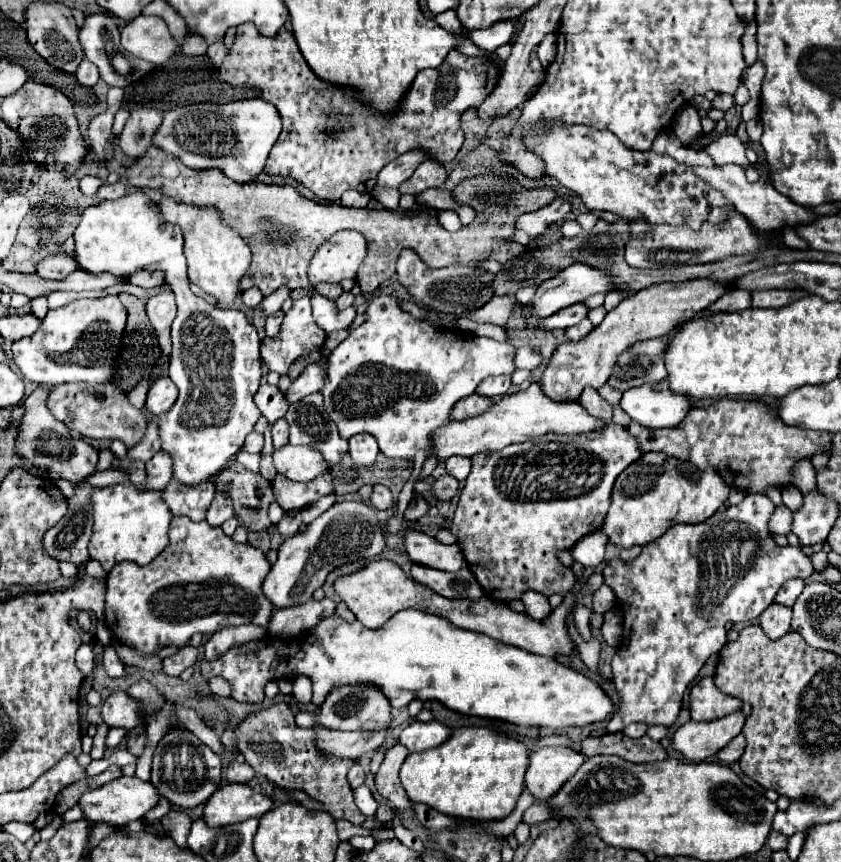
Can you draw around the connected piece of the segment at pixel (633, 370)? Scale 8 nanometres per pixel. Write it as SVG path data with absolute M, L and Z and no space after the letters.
M654 338L632 344L618 356L618 364L608 380L614 388L626 392L632 386L642 386L644 382L660 382L666 378L666 366L662 364L662 352L666 352L670 338Z

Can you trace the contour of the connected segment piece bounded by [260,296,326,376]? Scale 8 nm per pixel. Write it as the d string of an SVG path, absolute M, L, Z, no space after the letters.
M302 296L298 300L294 300L292 308L286 312L284 316L284 322L282 322L282 328L280 328L280 334L276 338L264 338L262 340L262 346L260 346L260 356L262 356L262 362L276 374L284 376L288 374L288 368L294 360L298 360L300 356L304 354L310 354L314 350L320 350L322 344L326 340L326 332L314 322L312 318L312 310L310 310L310 298L308 296Z

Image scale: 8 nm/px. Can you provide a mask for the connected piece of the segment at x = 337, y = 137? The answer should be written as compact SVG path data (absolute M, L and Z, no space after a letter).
M246 22L236 28L236 38L232 52L226 56L222 68L220 68L220 80L232 86L252 86L258 88L262 94L260 98L274 104L280 118L282 118L282 132L278 142L274 144L270 158L266 162L264 172L270 176L290 176L296 182L304 184L310 192L314 192L318 198L328 202L338 202L340 196L346 190L358 190L358 192L372 192L376 186L378 172L398 156L402 156L408 150L424 148L430 152L430 158L438 160L440 164L448 164L456 158L458 150L464 142L464 132L460 128L460 116L468 108L478 108L482 100L496 88L500 80L502 68L490 60L484 58L470 58L462 52L454 50L446 56L446 60L438 68L420 70L412 88L408 90L400 112L392 118L384 118L370 108L362 106L356 100L356 94L344 88L336 88L310 70L306 64L296 38L288 30L280 30L276 38L262 36L254 24Z

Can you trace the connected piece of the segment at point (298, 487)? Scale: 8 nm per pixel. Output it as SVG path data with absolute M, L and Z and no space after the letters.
M330 474L318 476L312 482L292 482L284 476L276 476L274 480L274 494L284 512L302 510L316 502L318 498L334 492L334 478Z

